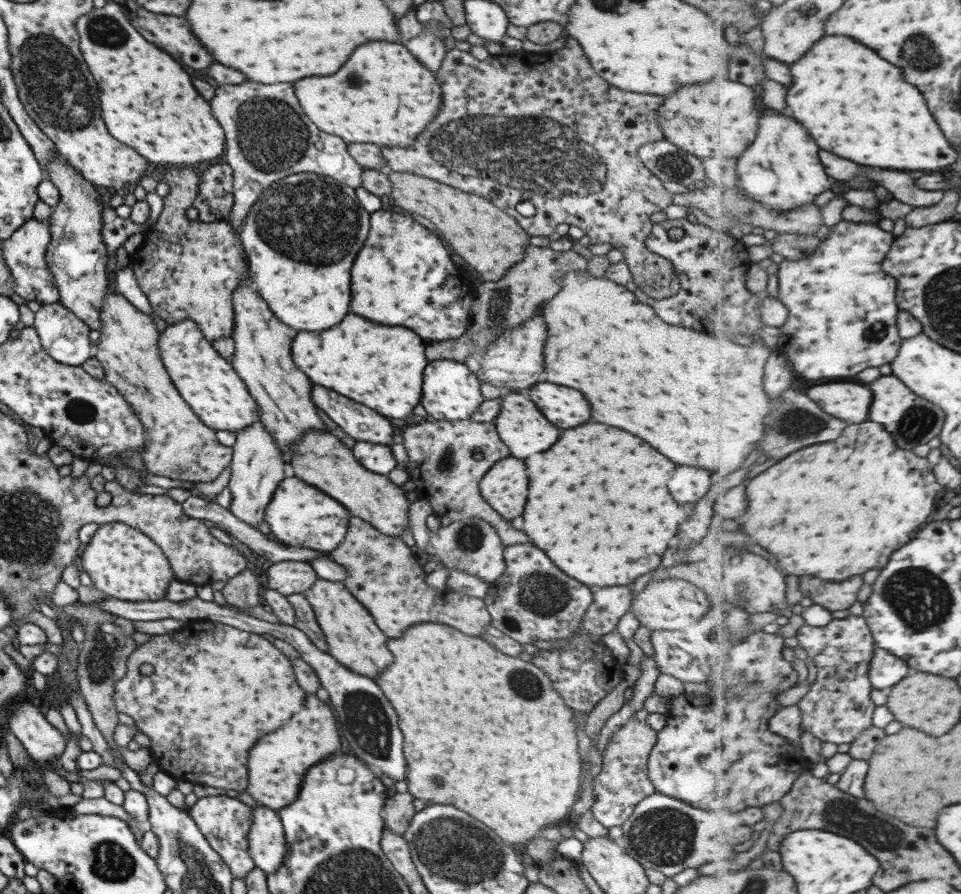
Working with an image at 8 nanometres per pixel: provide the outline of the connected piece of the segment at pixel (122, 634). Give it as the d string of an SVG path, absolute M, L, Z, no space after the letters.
M79 600L72 603L63 610L69 617L76 617L80 624L84 625L84 641L80 643L78 652L78 668L76 670L79 679L79 694L85 700L88 710L91 712L94 724L100 729L103 737L107 740L110 747L122 753L123 761L134 772L146 771L146 766L153 762L150 749L141 747L136 751L129 750L128 747L115 744L113 736L116 726L118 726L118 711L116 710L113 694L115 682L126 675L128 668L128 658L132 656L133 650L138 646L132 639L132 634L136 632L132 621L115 614L105 612L100 614L98 607L94 604L84 604Z

